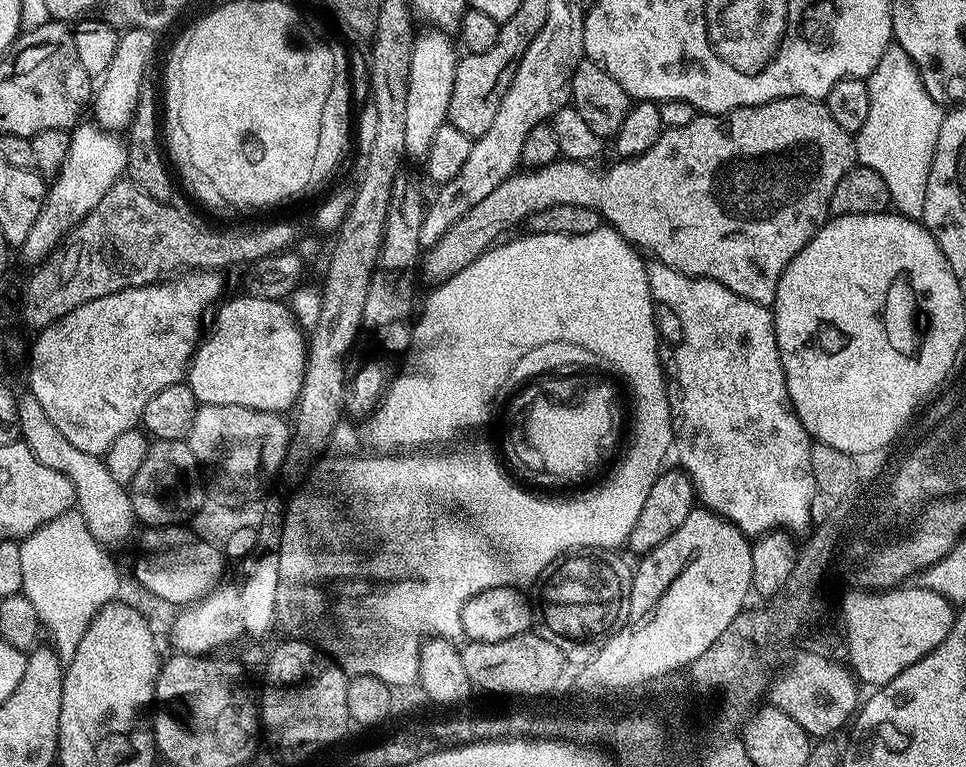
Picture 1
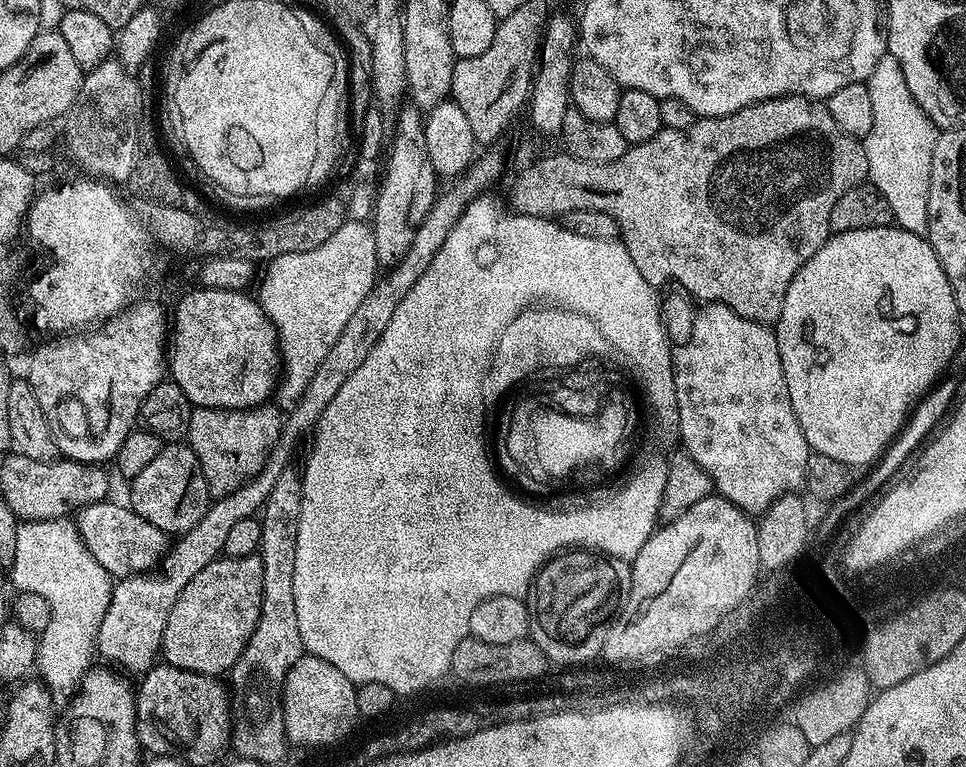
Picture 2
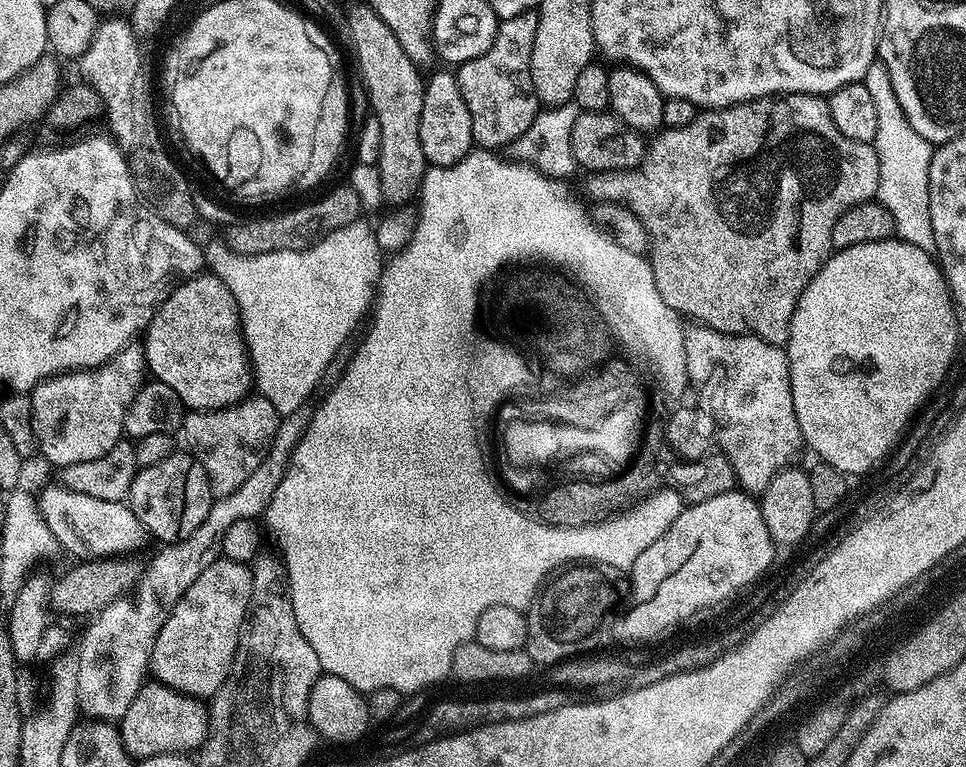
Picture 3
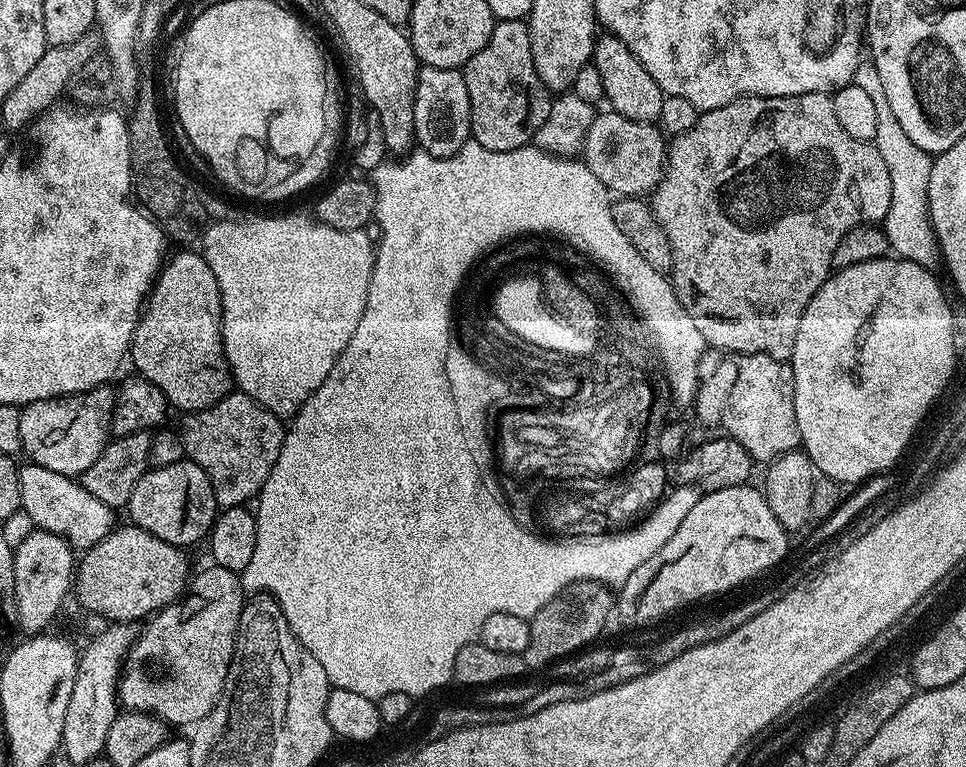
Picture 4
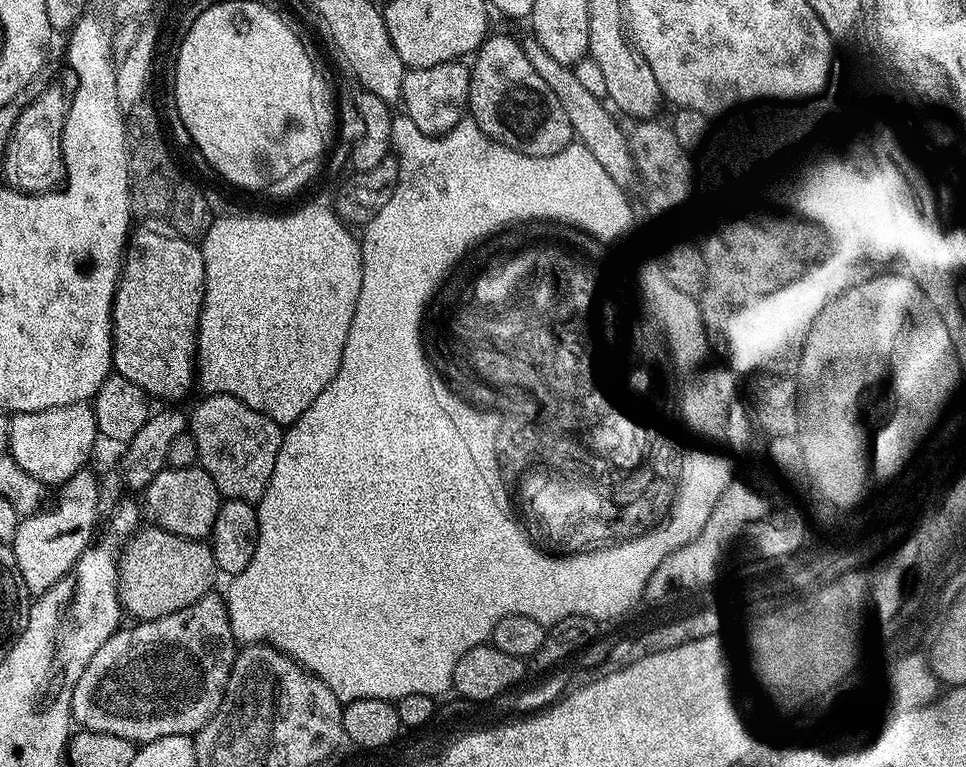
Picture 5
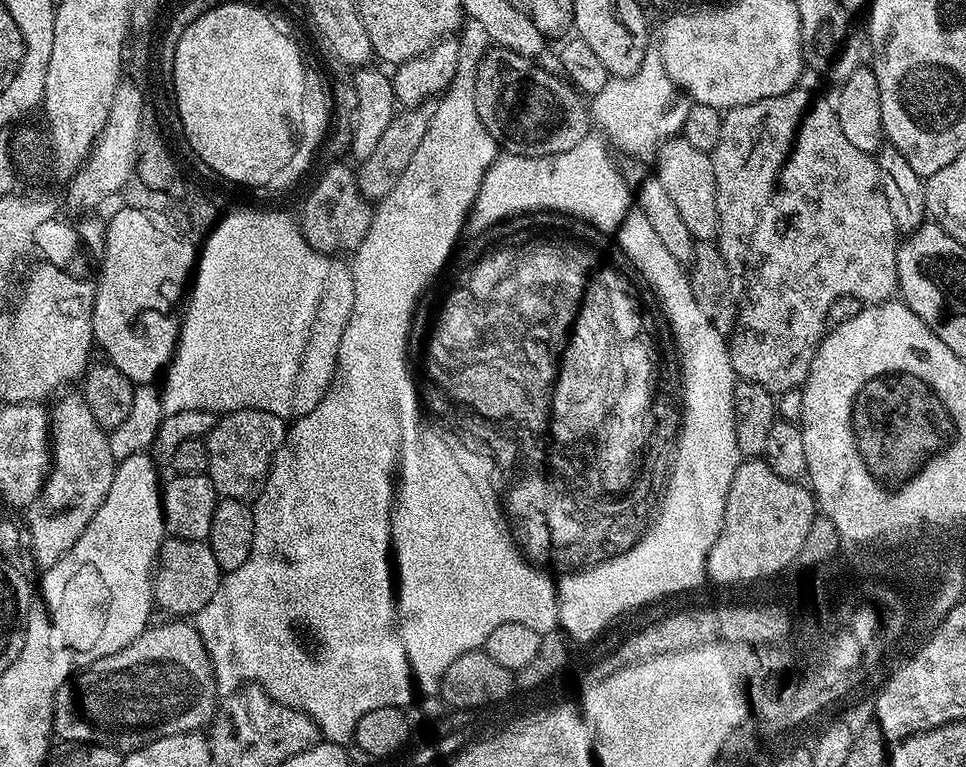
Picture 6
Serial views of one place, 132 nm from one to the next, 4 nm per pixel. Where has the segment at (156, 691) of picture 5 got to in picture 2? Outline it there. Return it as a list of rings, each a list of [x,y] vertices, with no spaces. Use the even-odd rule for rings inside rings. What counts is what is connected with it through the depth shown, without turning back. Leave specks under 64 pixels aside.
[[[221,555],[214,562],[210,562],[208,569],[198,570],[198,574],[194,574],[194,578],[186,582],[186,590],[178,594],[178,602],[174,602],[174,610],[170,610],[170,618],[166,618],[162,645],[163,659],[182,670],[190,670],[207,676],[219,677],[221,674],[231,673],[250,634],[254,634],[254,626],[258,626],[256,614],[259,614],[261,610],[262,558],[260,555]],[[228,580],[232,583],[233,610],[252,612],[250,616],[212,616],[208,599],[211,598],[212,592],[226,591]]]

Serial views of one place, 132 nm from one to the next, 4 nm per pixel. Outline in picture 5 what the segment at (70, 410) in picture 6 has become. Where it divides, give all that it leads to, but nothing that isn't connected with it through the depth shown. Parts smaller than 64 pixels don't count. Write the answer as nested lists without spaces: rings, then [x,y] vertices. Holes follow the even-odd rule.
[[[89,470],[75,472],[72,477],[59,485],[56,501],[49,503],[43,510],[32,516],[25,516],[18,526],[18,534],[14,534],[10,545],[14,558],[18,562],[18,570],[22,574],[22,582],[26,582],[29,593],[39,594],[50,590],[54,582],[58,582],[78,562],[81,554],[93,543],[92,531],[96,528],[96,515],[100,512],[100,496],[102,484],[94,473]]]

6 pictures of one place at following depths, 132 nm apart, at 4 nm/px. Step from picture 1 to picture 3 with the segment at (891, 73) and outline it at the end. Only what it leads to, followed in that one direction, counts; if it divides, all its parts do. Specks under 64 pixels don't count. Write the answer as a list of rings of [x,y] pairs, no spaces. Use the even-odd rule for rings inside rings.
[[[879,58],[872,61],[862,83],[870,90],[878,114],[878,134],[874,147],[878,154],[878,190],[875,199],[894,218],[896,236],[910,242],[918,250],[935,253],[934,230],[930,226],[930,162],[934,146],[904,117],[902,106],[898,106],[898,94],[890,82],[890,74]]]

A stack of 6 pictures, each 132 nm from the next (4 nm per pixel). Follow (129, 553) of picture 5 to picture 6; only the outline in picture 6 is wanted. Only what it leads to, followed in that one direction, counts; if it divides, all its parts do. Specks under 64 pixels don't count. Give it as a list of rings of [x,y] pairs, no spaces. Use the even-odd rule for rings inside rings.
[[[175,538],[165,539],[160,548],[158,563],[154,569],[152,578],[152,594],[157,605],[160,604],[166,611],[172,612],[176,618],[192,618],[196,613],[202,611],[206,602],[214,598],[214,590],[218,590],[222,573],[218,562],[214,558],[214,550],[203,540],[177,540]]]

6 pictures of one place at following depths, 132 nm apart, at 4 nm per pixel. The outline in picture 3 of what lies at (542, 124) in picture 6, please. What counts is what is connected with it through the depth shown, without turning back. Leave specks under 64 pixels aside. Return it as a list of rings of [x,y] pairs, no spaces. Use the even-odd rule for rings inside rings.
[[[533,10],[500,20],[490,50],[455,69],[466,110],[470,110],[472,142],[477,149],[507,149],[541,111],[542,105],[532,91],[530,78],[530,54],[534,50],[534,34],[538,34],[539,17],[539,11]]]

